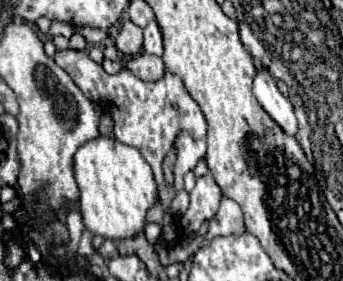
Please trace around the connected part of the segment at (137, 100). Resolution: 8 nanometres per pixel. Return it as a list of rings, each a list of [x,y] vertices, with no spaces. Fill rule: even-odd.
[[[80,51],[80,87],[84,91],[84,95],[88,95],[94,103],[104,103],[106,107],[110,107],[112,111],[112,118],[116,121],[116,126],[113,127],[113,137],[116,141],[124,143],[124,145],[132,145],[136,147],[144,159],[152,165],[152,171],[154,171],[154,177],[156,177],[156,183],[158,183],[158,205],[152,207],[152,211],[148,211],[148,221],[158,221],[162,225],[162,239],[172,245],[176,243],[180,237],[182,237],[182,231],[178,229],[178,225],[174,223],[174,219],[170,215],[166,215],[166,209],[174,197],[174,193],[178,189],[182,189],[182,177],[186,171],[192,171],[196,167],[196,163],[206,155],[206,121],[204,121],[204,115],[198,107],[196,101],[192,101],[190,93],[186,91],[182,79],[178,75],[172,75],[170,71],[166,71],[164,79],[160,81],[154,81],[154,83],[146,83],[142,79],[138,79],[130,69],[122,69],[118,75],[108,75],[102,65],[94,63],[86,51]],[[176,147],[178,149],[178,161],[174,165],[174,183],[168,185],[166,179],[164,179],[164,171],[162,171],[162,163],[164,163],[164,157],[168,155],[168,151]]]

